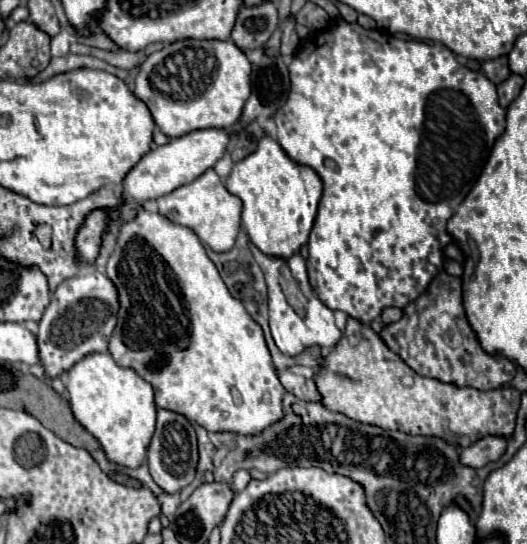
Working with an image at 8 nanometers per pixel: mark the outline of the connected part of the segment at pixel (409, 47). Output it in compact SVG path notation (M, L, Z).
M342 17L336 19L328 29L316 31L300 41L300 47L290 61L288 101L276 113L276 141L294 161L312 167L324 183L324 193L318 203L318 213L308 239L308 277L312 289L316 291L320 301L324 301L324 305L334 311L344 311L362 323L372 323L376 317L380 317L384 307L404 307L408 305L408 301L414 301L416 297L420 297L420 293L424 293L424 289L428 289L432 277L444 271L446 257L442 249L452 243L452 237L446 231L446 223L480 177L492 145L504 131L504 117L506 111L498 105L496 85L492 85L482 73L460 65L456 61L456 55L440 43L428 45L422 41L394 39L382 31L366 31L356 21L348 23Z

